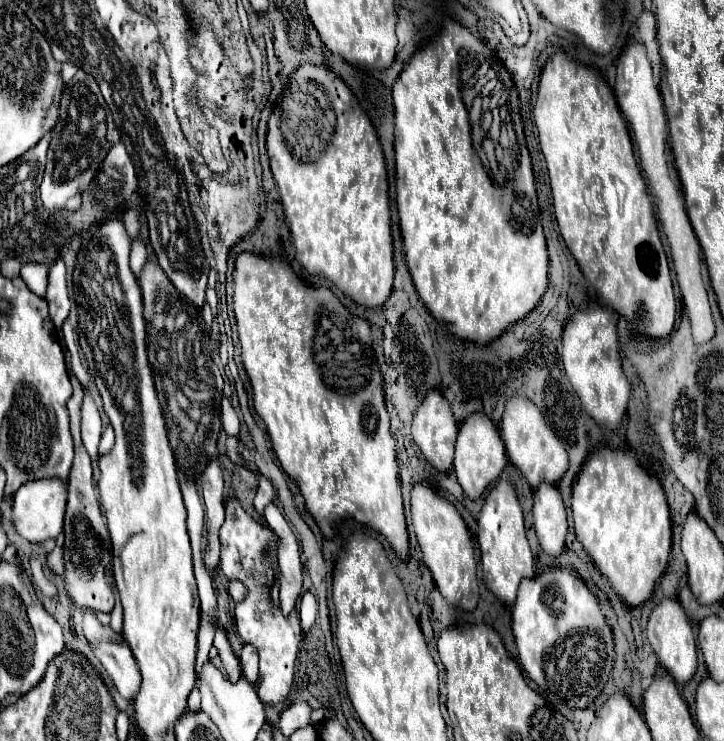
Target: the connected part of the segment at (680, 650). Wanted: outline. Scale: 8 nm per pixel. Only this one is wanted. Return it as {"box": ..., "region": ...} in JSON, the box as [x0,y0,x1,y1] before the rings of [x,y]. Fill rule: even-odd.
{"box":[646,597,698,685],"region":[[[664,597],[662,603],[658,603],[650,617],[648,617],[648,627],[646,627],[648,641],[654,649],[654,653],[660,659],[660,665],[674,677],[678,685],[688,683],[696,671],[698,665],[698,653],[696,653],[696,637],[690,625],[688,615],[684,613],[682,603],[676,597]]]}

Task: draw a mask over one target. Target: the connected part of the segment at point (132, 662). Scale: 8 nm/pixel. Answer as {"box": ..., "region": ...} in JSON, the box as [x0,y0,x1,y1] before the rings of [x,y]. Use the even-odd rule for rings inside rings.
{"box":[92,643,142,701],"region":[[[98,643],[92,645],[92,651],[96,659],[104,665],[106,673],[114,681],[118,693],[126,701],[134,701],[136,695],[140,693],[140,683],[142,675],[136,665],[136,659],[130,651],[128,645],[114,645],[114,643]]]}

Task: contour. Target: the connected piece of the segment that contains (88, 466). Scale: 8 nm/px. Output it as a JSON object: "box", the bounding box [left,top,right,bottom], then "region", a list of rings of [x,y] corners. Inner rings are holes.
{"box":[64,375,114,609],"region":[[[70,375],[74,385],[74,395],[68,401],[70,411],[70,431],[74,439],[74,463],[68,477],[68,509],[66,509],[66,521],[64,521],[64,533],[66,533],[66,545],[64,545],[64,559],[66,559],[66,573],[64,579],[68,583],[68,593],[72,595],[72,601],[86,609],[114,609],[114,595],[106,581],[106,565],[112,557],[110,553],[110,533],[106,529],[106,521],[100,511],[96,485],[92,479],[92,461],[90,455],[82,443],[80,435],[80,411],[82,411],[82,399],[84,399],[84,387],[76,379],[76,375]]]}

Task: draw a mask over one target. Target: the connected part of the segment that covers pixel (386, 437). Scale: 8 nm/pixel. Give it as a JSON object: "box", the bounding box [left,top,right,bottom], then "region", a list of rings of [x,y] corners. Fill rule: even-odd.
{"box":[234,253,408,557],"region":[[[240,253],[236,257],[236,271],[234,271],[234,313],[236,313],[236,327],[238,327],[238,337],[240,337],[240,347],[242,347],[242,363],[244,369],[250,377],[252,383],[252,393],[254,393],[254,409],[256,413],[264,419],[270,441],[274,445],[274,453],[282,465],[282,469],[296,481],[300,487],[300,493],[306,499],[306,507],[316,519],[318,527],[322,529],[324,537],[332,537],[332,521],[342,519],[342,517],[356,517],[358,523],[370,525],[372,529],[380,531],[390,545],[398,551],[400,557],[408,555],[408,531],[406,531],[406,521],[404,521],[404,505],[402,505],[402,493],[400,493],[400,475],[398,475],[398,465],[396,465],[396,451],[394,451],[394,437],[390,433],[390,417],[386,411],[384,403],[384,393],[382,393],[382,373],[376,361],[374,353],[374,337],[370,323],[362,317],[352,317],[352,313],[342,305],[342,301],[328,289],[328,287],[312,287],[306,281],[302,281],[290,263],[278,257],[264,257],[264,255],[254,255],[254,253]]]}

